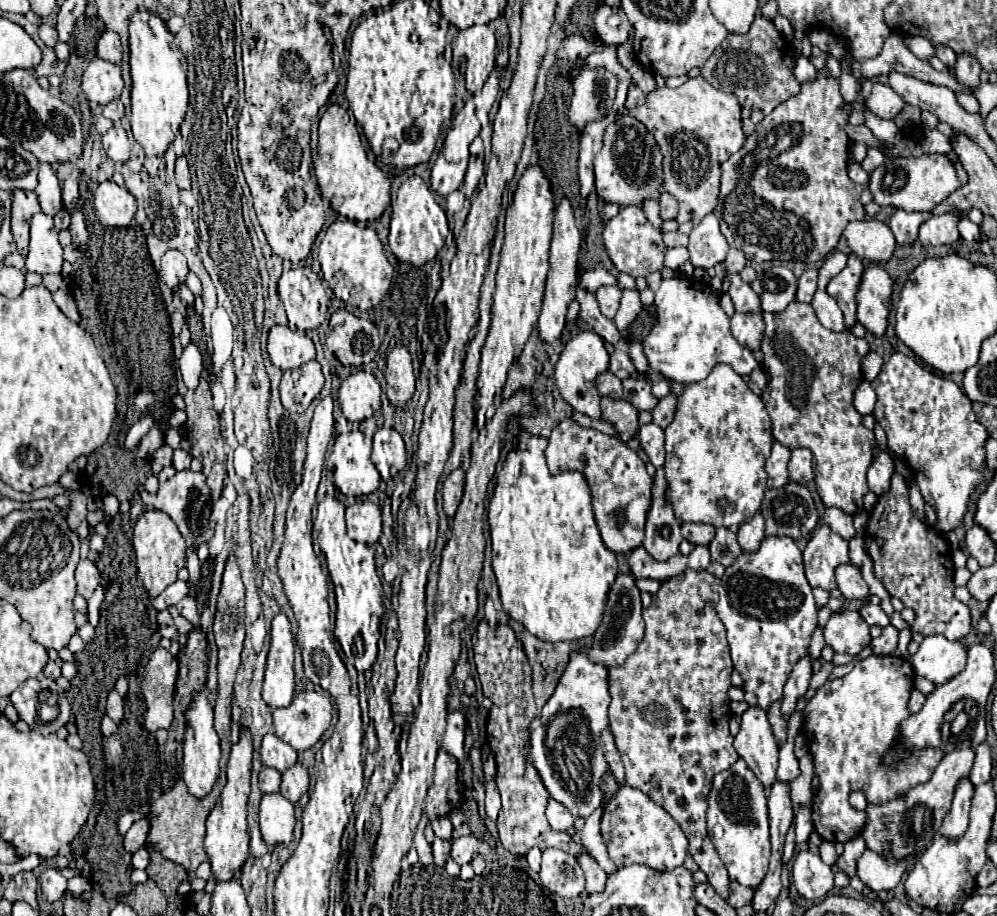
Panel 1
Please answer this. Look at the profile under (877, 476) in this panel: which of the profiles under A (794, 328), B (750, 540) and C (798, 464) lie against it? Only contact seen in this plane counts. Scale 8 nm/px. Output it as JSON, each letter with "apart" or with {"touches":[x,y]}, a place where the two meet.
{"A":{"touches":[868,470]},"B":"apart","C":"apart"}

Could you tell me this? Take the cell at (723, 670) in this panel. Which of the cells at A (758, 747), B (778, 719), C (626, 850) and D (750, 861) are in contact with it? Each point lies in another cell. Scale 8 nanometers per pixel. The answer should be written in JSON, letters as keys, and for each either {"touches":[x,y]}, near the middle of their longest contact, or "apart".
{"A":{"touches":[735,749]},"B":"apart","C":{"touches":[664,811]},"D":{"touches":[705,821]}}

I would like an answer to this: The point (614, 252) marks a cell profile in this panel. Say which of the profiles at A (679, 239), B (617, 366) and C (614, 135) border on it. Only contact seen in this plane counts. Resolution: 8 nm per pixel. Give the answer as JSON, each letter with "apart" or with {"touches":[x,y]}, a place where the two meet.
{"A":{"touches":[662,240]},"B":"apart","C":{"touches":[632,205]}}

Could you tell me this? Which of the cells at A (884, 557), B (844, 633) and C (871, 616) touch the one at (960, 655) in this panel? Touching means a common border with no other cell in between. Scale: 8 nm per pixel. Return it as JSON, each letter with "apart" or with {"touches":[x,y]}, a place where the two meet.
{"A":{"touches":[943,635]},"B":"apart","C":"apart"}

